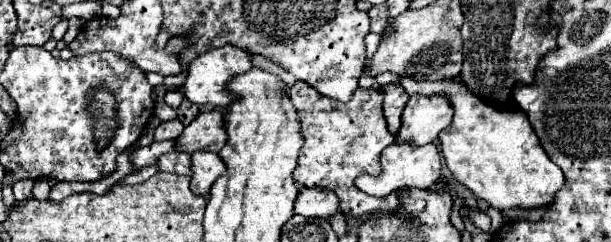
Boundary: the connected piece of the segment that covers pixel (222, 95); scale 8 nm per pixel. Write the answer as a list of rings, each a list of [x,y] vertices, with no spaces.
[[[227,43],[227,47],[217,47],[213,51],[207,51],[205,55],[199,55],[193,63],[189,63],[187,79],[183,83],[183,93],[193,103],[211,103],[215,107],[227,109],[237,99],[237,95],[229,91],[227,83],[233,77],[249,71],[251,67],[253,67],[253,55],[241,47],[233,47]]]

